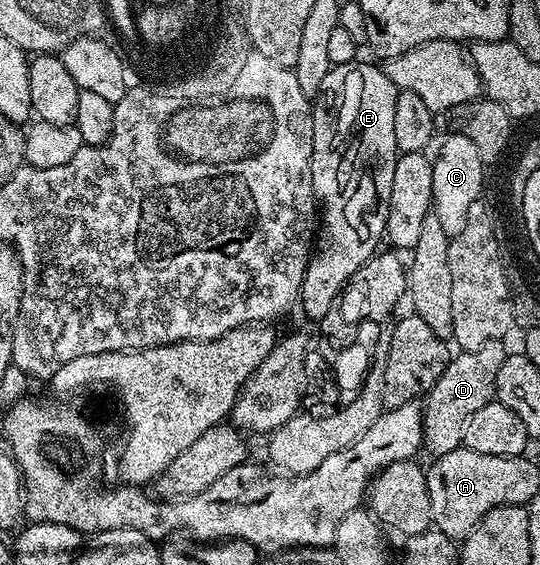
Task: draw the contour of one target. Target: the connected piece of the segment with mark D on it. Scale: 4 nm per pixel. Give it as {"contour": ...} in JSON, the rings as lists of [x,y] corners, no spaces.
{"contour":[[[502,340],[490,341],[477,351],[456,352],[447,362],[441,379],[437,379],[434,387],[426,393],[425,400],[422,402],[423,449],[431,452],[432,458],[460,448],[469,415],[481,411],[481,407],[495,400],[497,371],[501,371],[501,363],[508,354],[508,350],[503,349],[503,344]]]}

